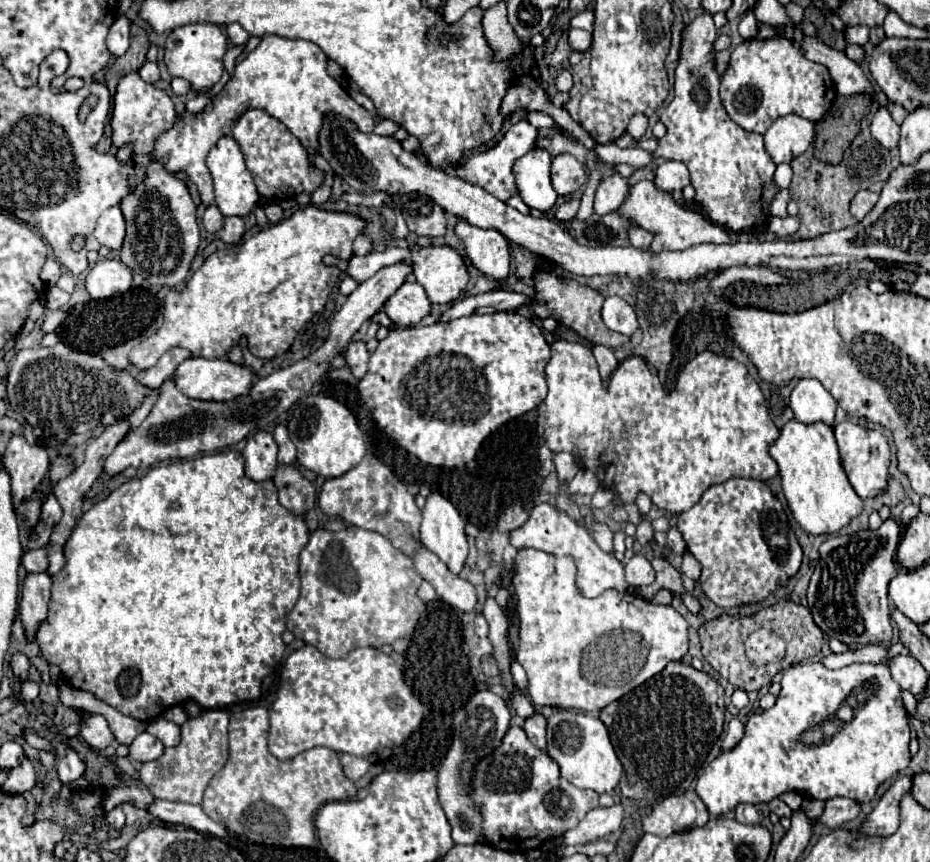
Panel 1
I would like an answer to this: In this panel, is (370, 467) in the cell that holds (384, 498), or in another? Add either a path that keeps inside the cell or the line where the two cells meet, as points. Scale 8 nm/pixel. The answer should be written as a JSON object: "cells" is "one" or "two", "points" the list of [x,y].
{"cells":"one","points":[[381,481]]}

